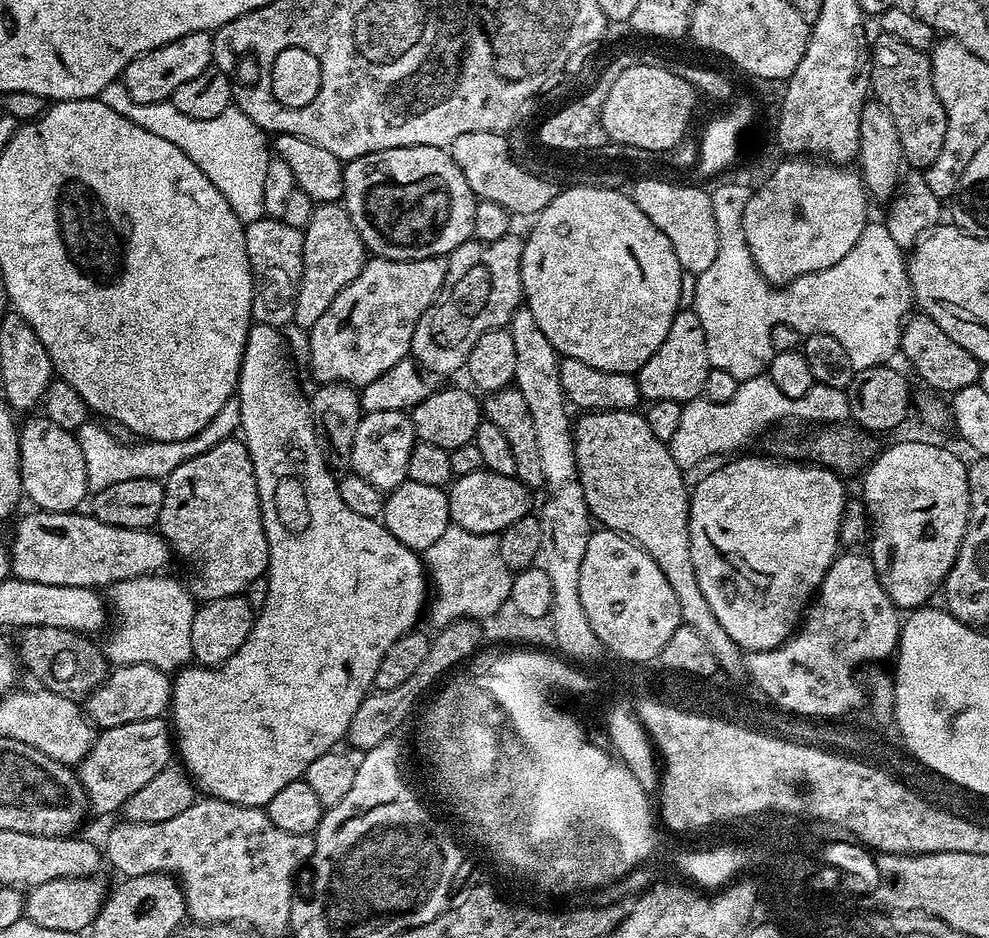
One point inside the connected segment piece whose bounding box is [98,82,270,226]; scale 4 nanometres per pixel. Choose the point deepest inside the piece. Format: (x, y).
(232, 151)

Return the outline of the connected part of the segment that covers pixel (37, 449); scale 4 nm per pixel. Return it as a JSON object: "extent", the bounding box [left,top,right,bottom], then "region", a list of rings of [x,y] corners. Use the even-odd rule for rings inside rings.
{"extent":[19,414,88,513],"region":[[[42,414],[32,417],[19,429],[19,466],[20,485],[23,495],[33,503],[39,511],[52,513],[66,513],[77,511],[81,502],[87,499],[88,483],[86,482],[86,462],[83,461],[82,448],[77,442],[75,433],[66,431],[62,426],[55,425]]]}

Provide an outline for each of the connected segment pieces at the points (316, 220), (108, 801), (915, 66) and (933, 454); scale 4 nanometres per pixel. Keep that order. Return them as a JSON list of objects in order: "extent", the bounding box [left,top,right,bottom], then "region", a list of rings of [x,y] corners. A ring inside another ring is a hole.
[{"extent":[294,203,366,330],"region":[[[343,203],[316,204],[310,214],[310,222],[302,230],[304,234],[304,269],[300,285],[296,291],[294,314],[295,327],[310,330],[326,310],[330,310],[330,302],[338,298],[338,294],[364,269],[366,249],[358,230],[354,230],[354,222],[350,222],[350,214]]]},{"extent":[78,716,174,816],"region":[[[155,716],[154,718],[142,718],[138,722],[126,722],[126,726],[114,726],[105,728],[97,735],[92,749],[86,754],[86,758],[78,765],[80,784],[84,787],[84,793],[88,796],[88,806],[93,813],[100,816],[108,816],[111,812],[119,813],[123,809],[126,798],[142,790],[154,774],[158,774],[163,768],[169,767],[174,760],[174,733],[167,719]]]},{"extent":[870,34,946,169],"region":[[[883,34],[877,37],[870,44],[871,95],[890,110],[905,161],[913,169],[926,169],[938,158],[946,138],[946,110],[942,110],[942,102],[938,102],[938,93],[934,90],[932,61],[927,51],[906,46],[906,42],[898,38]]]},{"extent":[862,440,968,609],"region":[[[904,440],[901,444],[890,445],[883,452],[884,449],[863,473],[862,500],[875,528],[870,536],[870,555],[878,574],[878,582],[882,582],[882,590],[886,590],[897,609],[922,608],[931,601],[928,599],[932,592],[941,591],[950,566],[954,566],[968,525],[968,469],[965,461],[960,461],[950,449],[939,448],[936,444],[923,444],[920,440]]]}]

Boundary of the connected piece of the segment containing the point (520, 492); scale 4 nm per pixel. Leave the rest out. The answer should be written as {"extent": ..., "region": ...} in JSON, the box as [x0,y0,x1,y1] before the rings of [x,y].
{"extent":[447,470,533,534],"region":[[[487,470],[455,477],[447,493],[451,523],[474,534],[499,534],[506,526],[510,526],[510,522],[518,522],[518,518],[533,511],[533,493],[521,480]]]}

